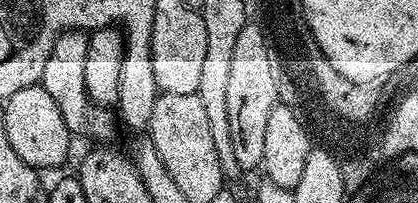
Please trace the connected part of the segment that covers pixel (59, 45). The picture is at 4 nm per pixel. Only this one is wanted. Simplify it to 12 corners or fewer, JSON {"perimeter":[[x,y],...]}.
{"perimeter":[[64,31],[40,86],[71,136],[110,141],[116,115],[84,85],[87,32]]}

